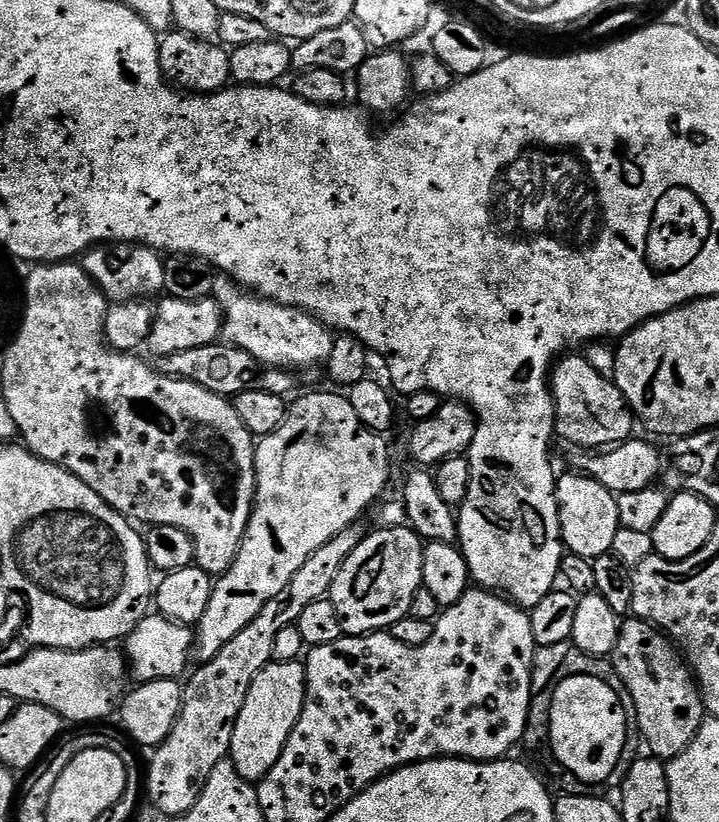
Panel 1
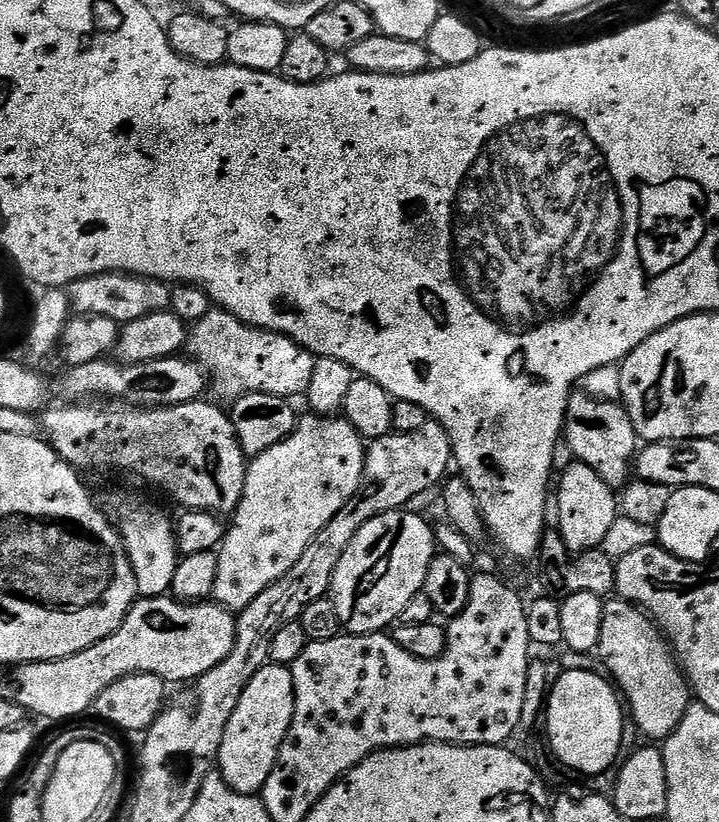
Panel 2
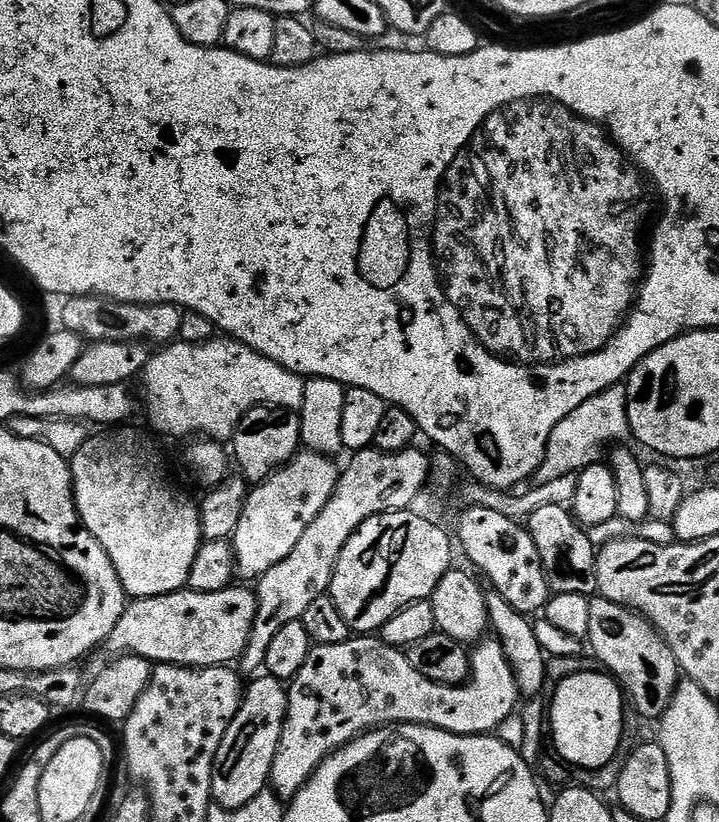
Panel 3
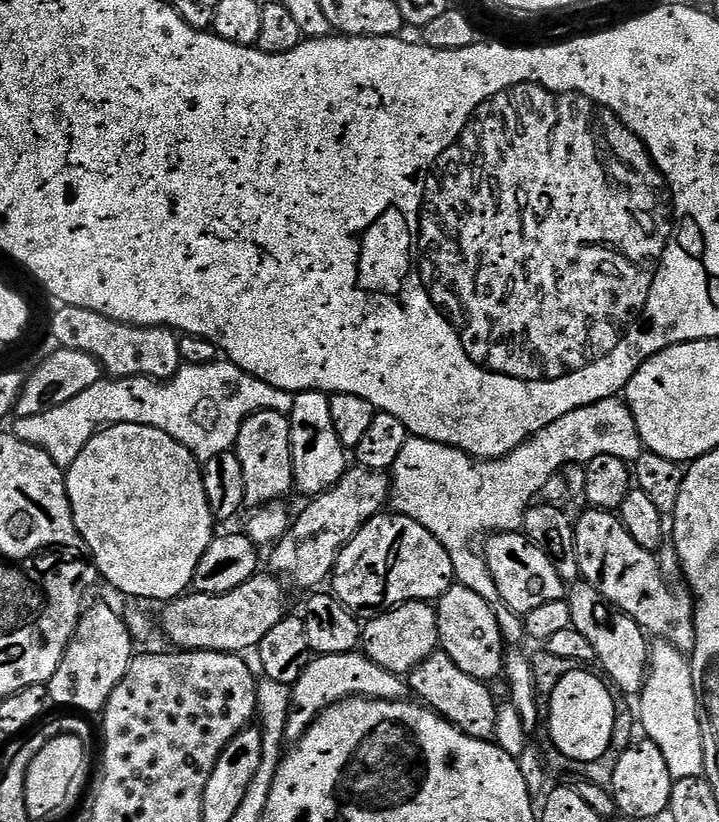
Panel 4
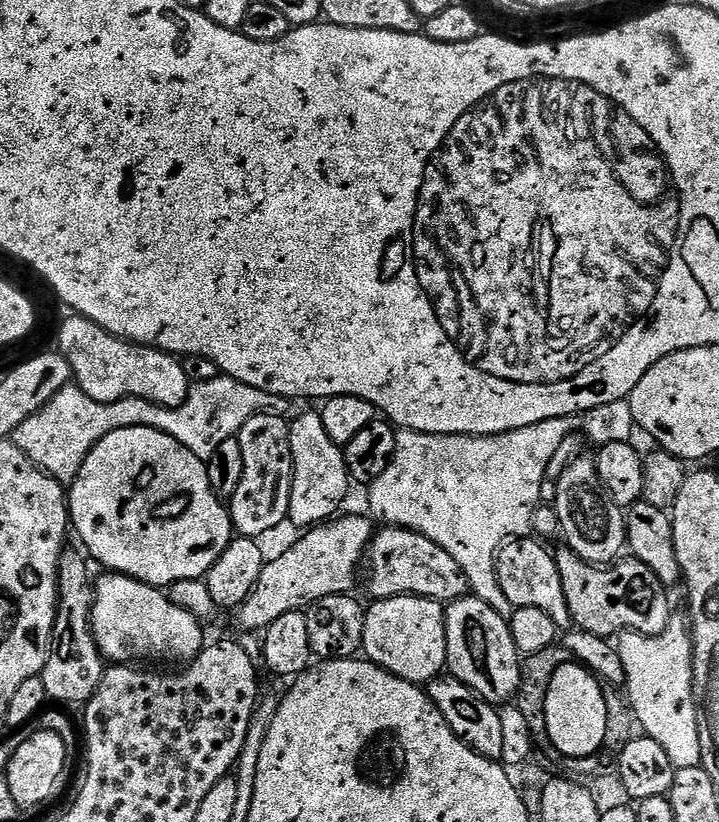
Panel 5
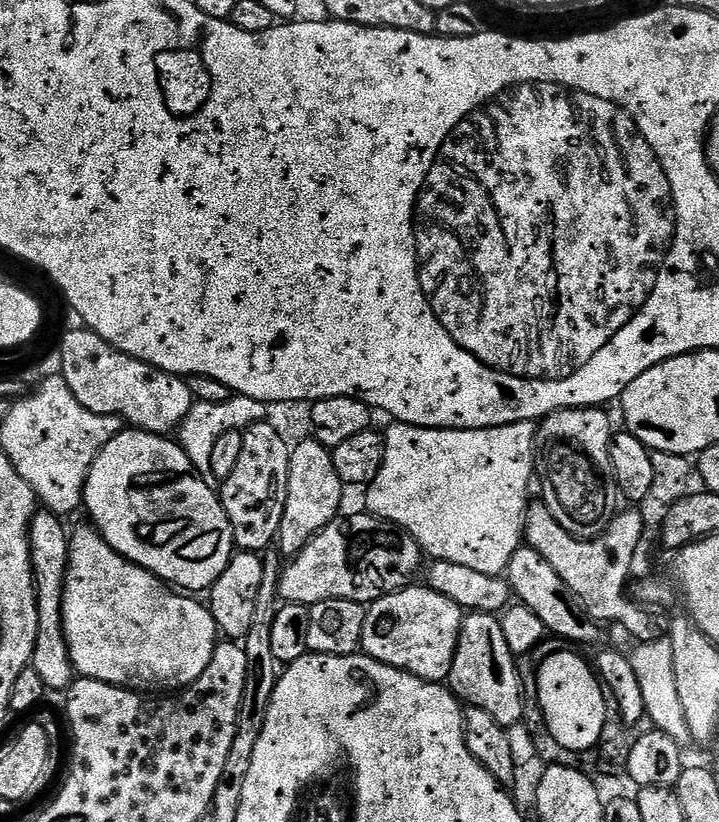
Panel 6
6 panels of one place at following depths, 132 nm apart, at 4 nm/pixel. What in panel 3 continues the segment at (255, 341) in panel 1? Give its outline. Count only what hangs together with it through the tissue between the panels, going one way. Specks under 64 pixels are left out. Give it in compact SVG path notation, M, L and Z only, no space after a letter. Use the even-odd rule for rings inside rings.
M213 338L202 342L201 344L181 344L173 342L167 346L161 347L159 350L153 351L148 357L146 366L142 373L144 379L144 400L142 396L142 404L148 407L148 420L161 432L164 436L192 436L188 438L207 438L217 442L228 442L232 439L232 432L238 426L238 422L252 408L261 406L271 406L274 408L287 408L289 410L298 410L302 406L302 394L304 393L305 377L294 374L290 370L286 370L282 366L278 366L276 362L266 358L247 348L242 342L231 338Z

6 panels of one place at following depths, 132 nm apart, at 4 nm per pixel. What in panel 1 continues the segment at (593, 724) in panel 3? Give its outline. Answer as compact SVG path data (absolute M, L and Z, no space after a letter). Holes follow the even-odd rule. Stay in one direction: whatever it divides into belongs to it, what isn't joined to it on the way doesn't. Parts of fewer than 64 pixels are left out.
M572 676L560 680L555 685L552 696L552 709L548 712L548 736L552 739L552 752L556 755L559 767L576 775L581 782L602 785L622 764L622 748L626 741L627 715L624 712L622 697L606 682L588 676Z

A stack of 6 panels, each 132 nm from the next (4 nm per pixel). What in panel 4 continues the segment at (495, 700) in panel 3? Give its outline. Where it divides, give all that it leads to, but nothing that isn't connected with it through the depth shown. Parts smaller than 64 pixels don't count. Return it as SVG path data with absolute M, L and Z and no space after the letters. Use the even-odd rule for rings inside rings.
M363 651L346 654L330 654L309 659L306 670L291 685L292 705L286 722L285 741L295 742L306 734L308 727L325 712L331 704L339 700L349 700L351 696L366 696L373 700L403 700L410 689L397 673L378 666L365 656Z

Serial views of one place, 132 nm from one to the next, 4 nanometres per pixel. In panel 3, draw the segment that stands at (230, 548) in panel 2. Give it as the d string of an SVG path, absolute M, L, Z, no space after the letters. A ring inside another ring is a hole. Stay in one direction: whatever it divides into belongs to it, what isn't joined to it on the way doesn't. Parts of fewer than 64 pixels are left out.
M297 451L284 467L277 468L267 480L259 481L249 491L242 518L238 518L236 533L230 538L233 553L236 555L236 571L241 577L244 575L251 582L259 581L260 576L270 570L270 566L278 566L278 562L282 562L282 558L286 558L286 554L290 554L290 550L298 546L298 538L302 538L306 526L310 526L310 522L318 518L322 506L326 506L336 489L338 468L332 462L329 457L321 456L318 452Z

